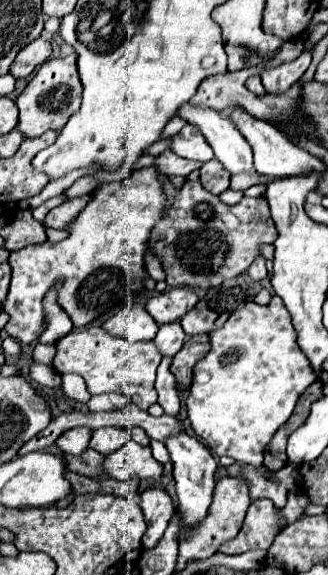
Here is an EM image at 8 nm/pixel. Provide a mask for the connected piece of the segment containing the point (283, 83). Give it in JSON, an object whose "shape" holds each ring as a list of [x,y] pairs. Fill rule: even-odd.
{"shape":[[[304,51],[298,59],[294,59],[290,63],[282,63],[278,67],[264,67],[260,73],[264,89],[268,93],[278,93],[278,91],[290,89],[306,73],[310,61],[312,61],[312,55],[306,55],[306,51]]]}

